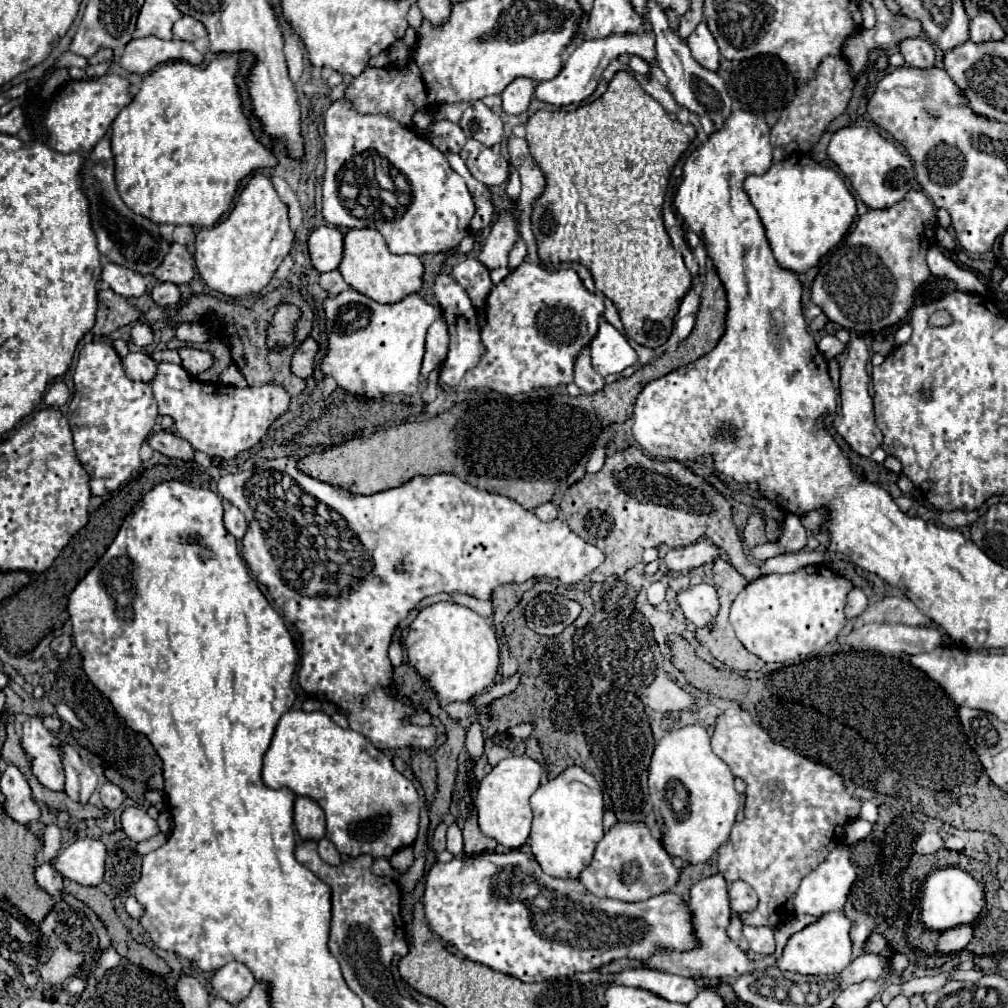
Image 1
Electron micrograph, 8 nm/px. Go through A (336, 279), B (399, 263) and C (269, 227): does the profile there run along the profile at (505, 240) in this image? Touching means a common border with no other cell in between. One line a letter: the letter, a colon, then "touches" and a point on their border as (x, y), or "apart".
A: apart
B: apart
C: apart

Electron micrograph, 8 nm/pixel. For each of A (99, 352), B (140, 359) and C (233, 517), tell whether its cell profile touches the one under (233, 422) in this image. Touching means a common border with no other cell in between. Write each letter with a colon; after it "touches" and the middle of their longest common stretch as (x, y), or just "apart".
A: touches (154, 398)
B: touches (155, 373)
C: apart

